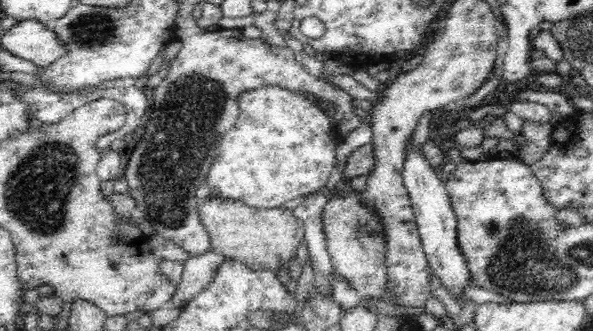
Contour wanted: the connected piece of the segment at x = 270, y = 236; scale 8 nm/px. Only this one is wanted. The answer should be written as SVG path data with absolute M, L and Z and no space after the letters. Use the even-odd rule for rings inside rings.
M218 195L216 198L203 198L197 206L197 213L212 250L252 269L268 267L276 273L280 268L288 269L290 260L296 256L296 250L303 240L303 222L287 207L257 209Z

